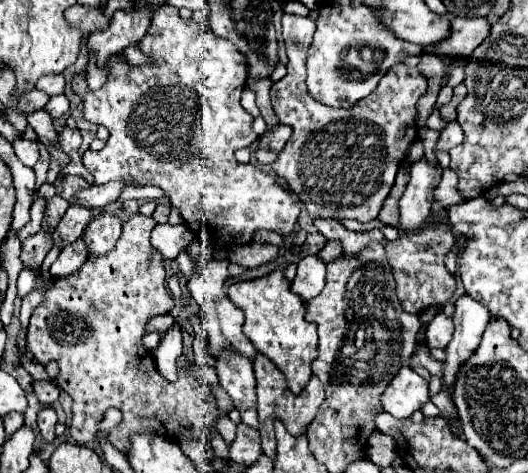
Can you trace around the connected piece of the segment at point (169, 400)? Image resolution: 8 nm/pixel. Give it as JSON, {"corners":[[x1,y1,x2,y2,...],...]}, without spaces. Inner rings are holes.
{"corners":[[132,215,122,227,122,235,116,247,104,257,90,257,88,263,78,269,78,273,72,273,66,279,52,279,44,303,38,305,30,317,26,345,34,353,36,361,40,361,42,365,46,365,48,361,60,363,60,375,56,383,74,399,70,435,78,443,88,443,96,439,96,425,108,407,118,407,124,413,122,423,114,427,108,435,110,443,122,453,128,451,128,431,154,431,172,441,176,441,178,437,208,441,210,431,214,429,214,421,220,415,212,391,184,371,184,357,178,359,178,381,168,383,156,371,154,357,148,355,148,349,142,345,146,321,154,315,170,313,170,309,174,307,170,295,164,289,164,259,150,245,150,231,154,227,156,221,152,217],[92,303,96,305,96,309,90,307]]}

